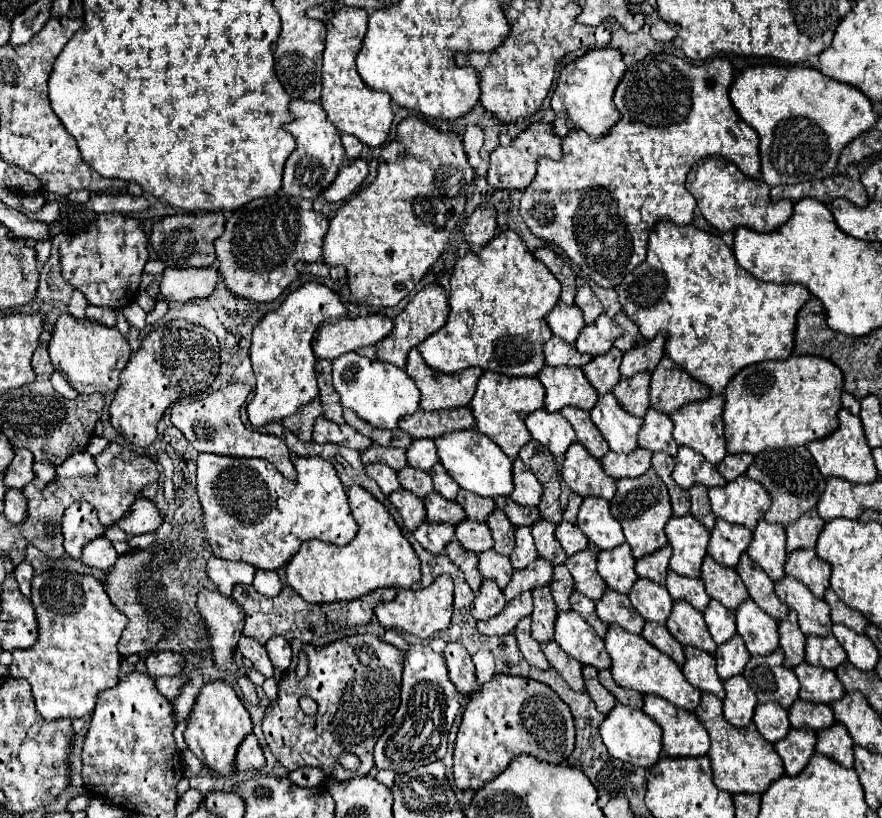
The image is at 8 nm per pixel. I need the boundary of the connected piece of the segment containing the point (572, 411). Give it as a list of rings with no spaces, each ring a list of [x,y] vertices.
[[[566,406],[566,408],[562,408],[560,414],[572,424],[572,428],[576,430],[578,442],[588,450],[590,456],[600,460],[610,450],[606,440],[600,434],[600,430],[596,428],[596,424],[590,420],[590,412],[578,410],[574,406]]]

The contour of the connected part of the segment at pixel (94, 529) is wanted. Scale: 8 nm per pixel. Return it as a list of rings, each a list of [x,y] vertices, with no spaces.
[[[86,502],[72,504],[62,518],[64,548],[72,558],[80,558],[84,544],[102,536],[104,532],[106,528],[100,524],[94,508],[90,508]]]

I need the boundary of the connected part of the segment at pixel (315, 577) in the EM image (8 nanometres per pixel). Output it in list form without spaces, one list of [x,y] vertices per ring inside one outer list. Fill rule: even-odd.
[[[358,484],[348,490],[348,500],[358,522],[356,538],[346,546],[310,540],[286,564],[288,584],[310,604],[356,600],[376,588],[412,588],[420,582],[420,560],[386,506]]]

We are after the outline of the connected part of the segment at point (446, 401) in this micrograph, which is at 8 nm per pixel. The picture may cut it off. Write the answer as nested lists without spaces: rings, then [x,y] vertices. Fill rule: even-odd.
[[[416,348],[408,354],[406,372],[422,392],[420,408],[426,412],[468,406],[476,392],[476,382],[482,376],[482,368],[466,368],[458,374],[436,372],[422,360]]]

